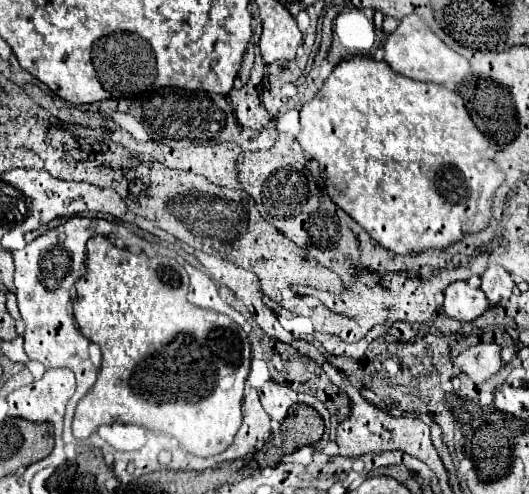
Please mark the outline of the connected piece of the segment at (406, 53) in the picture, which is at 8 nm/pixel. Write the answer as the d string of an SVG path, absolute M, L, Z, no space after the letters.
M406 16L398 28L386 38L384 42L386 56L384 60L390 64L390 68L406 78L420 80L420 82L434 82L434 84L460 84L470 74L470 62L450 50L420 16Z

